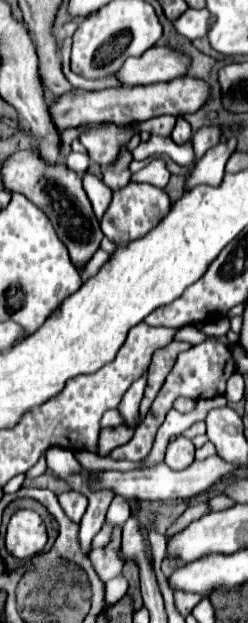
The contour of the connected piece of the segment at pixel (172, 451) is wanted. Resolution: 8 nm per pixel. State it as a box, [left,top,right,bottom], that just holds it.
[165,436,195,470]

